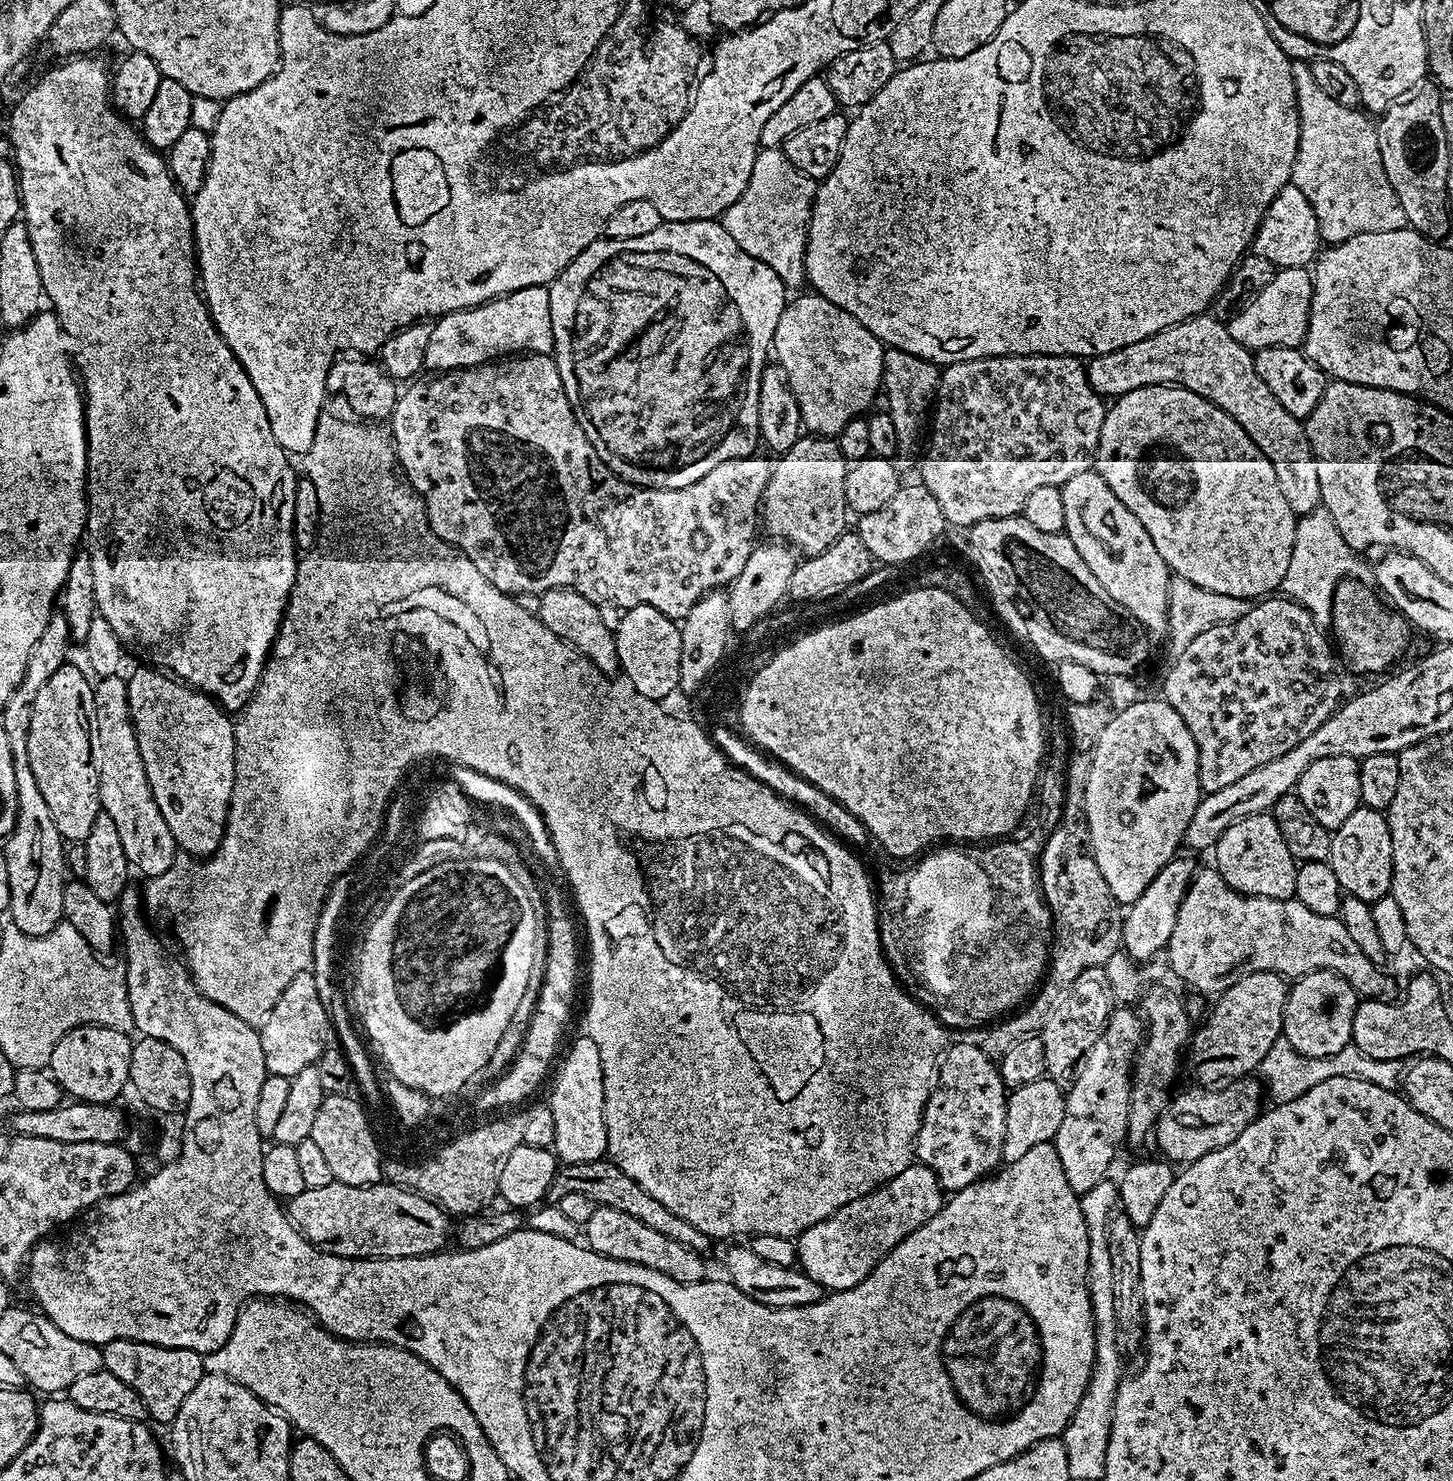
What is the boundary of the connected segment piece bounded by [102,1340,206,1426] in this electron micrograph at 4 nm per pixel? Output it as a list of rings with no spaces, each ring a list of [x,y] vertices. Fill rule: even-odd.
[[[111,1340],[109,1344],[103,1345],[102,1351],[104,1353],[103,1371],[114,1374],[114,1378],[126,1382],[126,1386],[130,1386],[134,1390],[134,1394],[138,1394],[138,1398],[142,1398],[148,1416],[164,1426],[171,1425],[172,1421],[176,1419],[178,1410],[182,1406],[182,1402],[186,1402],[190,1390],[194,1390],[194,1386],[198,1386],[198,1382],[206,1375],[204,1356],[189,1348],[167,1348],[137,1340]]]

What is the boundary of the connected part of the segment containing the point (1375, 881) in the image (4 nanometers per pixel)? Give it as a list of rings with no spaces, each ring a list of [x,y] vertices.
[[[1359,807],[1332,833],[1327,863],[1334,870],[1341,889],[1353,900],[1364,900],[1370,906],[1392,891],[1392,843],[1388,818],[1381,809]]]

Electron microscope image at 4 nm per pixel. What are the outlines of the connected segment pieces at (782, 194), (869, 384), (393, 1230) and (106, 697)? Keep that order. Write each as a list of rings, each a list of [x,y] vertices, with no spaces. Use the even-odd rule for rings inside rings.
[[[761,148],[754,158],[754,170],[750,170],[750,182],[746,186],[746,190],[738,198],[738,202],[734,202],[724,211],[722,223],[724,229],[730,234],[730,238],[734,238],[734,242],[738,242],[738,246],[746,254],[750,254],[754,258],[758,258],[766,266],[770,266],[774,270],[774,274],[778,274],[778,278],[782,278],[785,289],[805,287],[806,277],[804,274],[804,251],[808,245],[808,223],[812,217],[812,204],[816,201],[817,181],[811,180],[806,174],[802,174],[794,166],[794,162],[790,162],[790,158],[786,158],[786,154],[780,148]]]
[[[815,294],[789,299],[785,303],[782,318],[778,318],[778,330],[772,339],[775,363],[798,402],[803,427],[809,433],[829,438],[836,438],[852,419],[863,417],[873,407],[872,399],[876,392],[878,396],[884,382],[885,351],[885,345],[870,334],[858,318],[846,314],[846,310],[834,306],[834,302],[824,296]]]
[[[334,1182],[330,1186],[321,1186],[319,1190],[305,1188],[302,1194],[287,1201],[286,1211],[292,1225],[304,1237],[332,1256],[345,1256],[355,1260],[370,1260],[377,1256],[382,1258],[406,1258],[407,1256],[428,1256],[431,1252],[441,1251],[450,1240],[450,1217],[436,1201],[427,1196],[419,1196],[396,1184],[381,1182],[366,1186],[350,1186]]]
[[[123,675],[105,676],[95,681],[90,701],[88,737],[92,764],[98,774],[100,806],[102,811],[110,814],[110,818],[114,818],[114,826],[118,826],[118,838],[122,838],[122,850],[126,850],[129,865],[135,871],[137,868],[142,875],[153,876],[153,878],[171,873],[172,863],[178,858],[176,839],[174,834],[170,834],[170,826],[166,826],[166,818],[162,818],[162,810],[158,810],[158,802],[154,802],[154,794],[146,778],[146,766],[142,766],[142,754],[138,750],[138,738],[130,718],[128,682]]]

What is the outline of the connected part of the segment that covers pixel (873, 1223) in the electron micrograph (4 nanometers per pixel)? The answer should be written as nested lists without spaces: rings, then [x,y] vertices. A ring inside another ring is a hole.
[[[913,1162],[898,1178],[883,1184],[869,1196],[842,1206],[829,1220],[801,1232],[796,1240],[799,1267],[828,1292],[850,1290],[867,1278],[898,1242],[914,1234],[918,1226],[930,1222],[945,1203],[946,1192],[940,1187],[940,1179],[925,1164]]]

